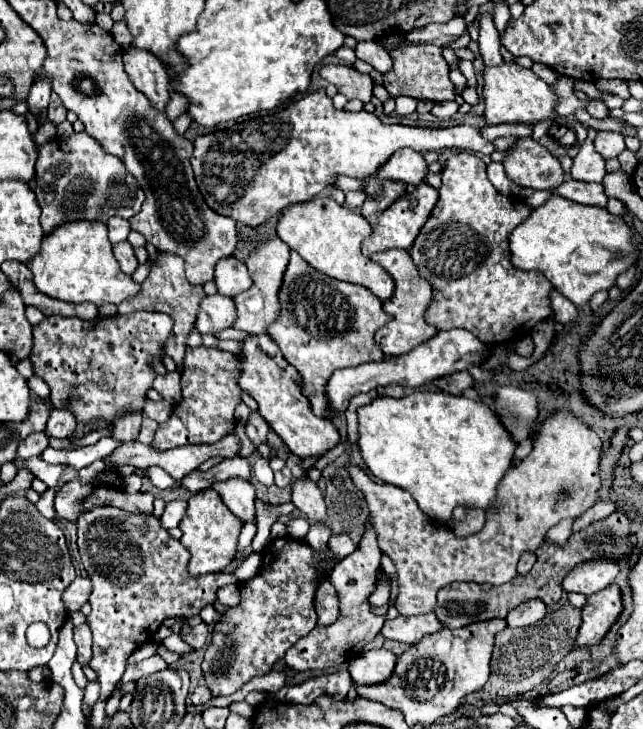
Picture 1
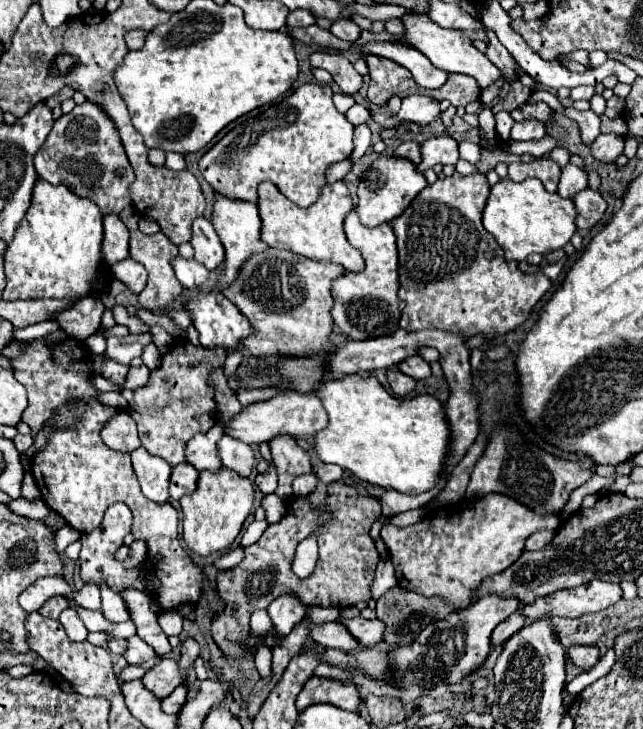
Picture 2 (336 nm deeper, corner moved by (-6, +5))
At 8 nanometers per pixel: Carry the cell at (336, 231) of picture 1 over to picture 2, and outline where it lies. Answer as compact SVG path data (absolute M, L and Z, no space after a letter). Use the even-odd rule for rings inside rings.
M262 181L258 185L258 211L262 217L262 241L274 249L288 249L296 255L310 257L316 261L332 261L342 265L346 271L362 271L364 261L362 255L346 241L344 233L344 217L352 209L352 197L344 181L336 181L332 185L324 185L318 201L310 207L298 207L290 199L286 199L278 187L270 181Z

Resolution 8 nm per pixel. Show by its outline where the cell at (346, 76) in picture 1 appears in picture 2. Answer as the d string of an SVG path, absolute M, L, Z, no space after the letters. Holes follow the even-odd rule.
M312 53L310 65L326 69L334 83L340 87L342 93L354 95L362 87L362 75L356 73L352 63L344 55L332 55L332 53Z

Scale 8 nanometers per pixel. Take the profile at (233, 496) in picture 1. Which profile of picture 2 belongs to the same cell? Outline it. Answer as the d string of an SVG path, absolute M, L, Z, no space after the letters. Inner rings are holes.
M214 425L210 433L192 437L186 443L186 461L194 465L198 471L208 469L208 471L218 471L222 467L220 457L216 453L216 443L222 437L222 425Z

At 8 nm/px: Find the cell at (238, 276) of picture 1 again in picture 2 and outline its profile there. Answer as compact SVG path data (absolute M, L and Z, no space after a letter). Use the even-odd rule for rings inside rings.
M200 217L192 223L190 243L194 247L194 259L200 261L206 269L216 269L224 261L224 249L222 249L220 237L216 235L208 219Z

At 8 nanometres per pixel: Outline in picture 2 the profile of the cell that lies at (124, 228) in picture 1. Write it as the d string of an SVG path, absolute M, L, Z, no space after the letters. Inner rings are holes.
M104 215L104 241L102 259L106 265L118 263L128 257L130 233L118 215Z

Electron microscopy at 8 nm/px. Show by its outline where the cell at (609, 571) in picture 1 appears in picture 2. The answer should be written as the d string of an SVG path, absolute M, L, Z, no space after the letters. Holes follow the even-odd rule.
M594 579L586 585L578 585L576 589L564 589L552 593L550 597L540 597L538 601L534 601L534 605L524 605L520 613L526 621L552 615L582 617L586 613L602 611L620 599L622 599L622 589L618 583Z

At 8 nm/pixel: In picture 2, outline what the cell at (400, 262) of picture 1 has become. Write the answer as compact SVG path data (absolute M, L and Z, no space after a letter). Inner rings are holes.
M352 209L344 221L344 233L348 243L362 253L366 267L360 273L344 273L334 281L334 307L330 309L334 325L350 339L370 339L394 333L404 309L404 303L398 299L398 249L394 231L390 225L378 225L374 229L364 227L358 221L356 209Z

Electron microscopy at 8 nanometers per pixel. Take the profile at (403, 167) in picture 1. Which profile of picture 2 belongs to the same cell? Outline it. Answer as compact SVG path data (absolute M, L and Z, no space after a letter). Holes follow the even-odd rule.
M430 137L422 143L422 163L418 165L418 171L424 173L430 167L456 163L458 161L458 143L448 137Z

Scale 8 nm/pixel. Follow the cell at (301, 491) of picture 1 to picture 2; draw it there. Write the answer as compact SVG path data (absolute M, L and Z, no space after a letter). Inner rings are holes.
M278 435L270 439L270 453L278 471L278 489L276 495L280 499L288 499L292 495L292 479L304 473L312 473L308 453L296 443L292 435Z

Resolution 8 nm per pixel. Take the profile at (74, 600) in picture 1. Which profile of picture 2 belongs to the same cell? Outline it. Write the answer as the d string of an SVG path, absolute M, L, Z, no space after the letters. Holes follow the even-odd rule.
M56 595L56 597L48 599L48 601L38 609L38 613L42 613L44 617L54 617L54 619L56 619L66 607L68 607L68 601L66 601L64 597Z

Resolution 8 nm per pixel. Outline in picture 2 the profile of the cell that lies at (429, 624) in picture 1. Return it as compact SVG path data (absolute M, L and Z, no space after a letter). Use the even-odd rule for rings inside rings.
M354 617L350 621L340 621L348 631L350 635L358 641L360 647L372 647L374 643L382 641L382 635L384 635L384 623L378 621L378 619L362 619L362 617Z

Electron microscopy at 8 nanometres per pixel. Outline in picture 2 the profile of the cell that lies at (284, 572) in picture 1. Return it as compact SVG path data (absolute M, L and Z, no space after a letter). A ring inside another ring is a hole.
M334 481L326 491L326 511L316 511L308 497L288 497L286 513L278 523L268 525L262 537L244 549L244 559L228 569L220 571L216 577L216 589L222 599L226 599L226 609L212 621L212 637L228 657L244 657L248 651L242 639L248 637L246 629L250 613L254 609L266 609L282 593L294 591L306 607L350 607L358 601L370 601L370 583L374 579L374 569L378 563L378 551L368 535L372 523L382 515L380 501L372 495L358 493L354 487ZM310 535L318 537L318 563L310 577L300 579L292 571L294 553L300 541Z

